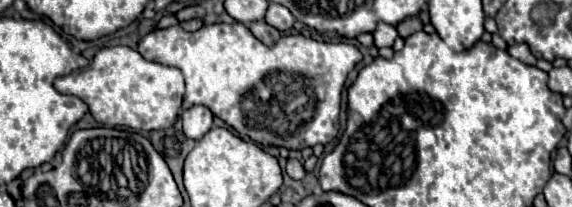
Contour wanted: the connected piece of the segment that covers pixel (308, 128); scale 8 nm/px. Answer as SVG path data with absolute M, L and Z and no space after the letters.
M240 22L210 24L202 26L198 32L186 32L180 24L154 30L138 42L138 52L146 60L156 60L182 70L186 80L184 108L194 104L208 106L214 116L222 118L242 138L268 146L284 146L288 150L328 144L336 138L346 76L362 60L362 54L354 44L318 42L304 38L302 34L282 34L274 46L266 46Z

